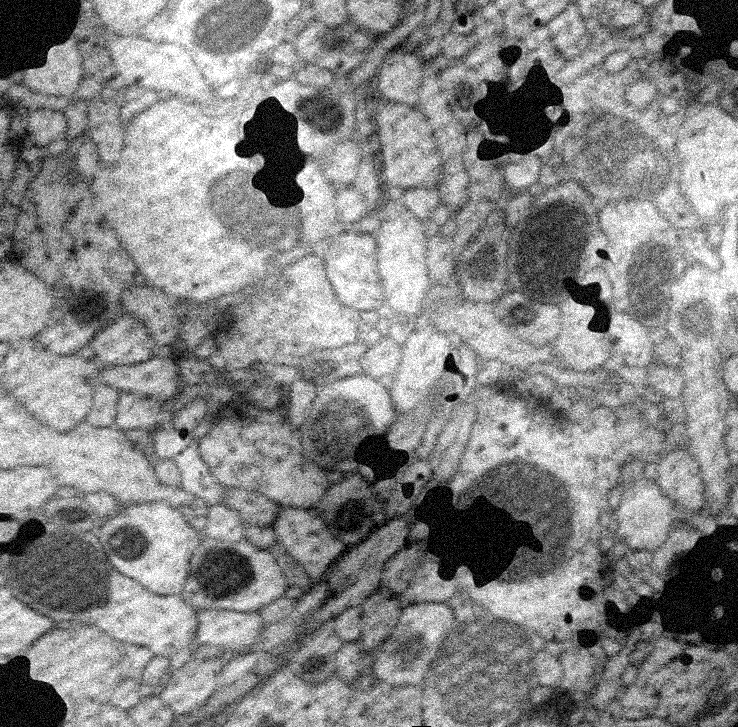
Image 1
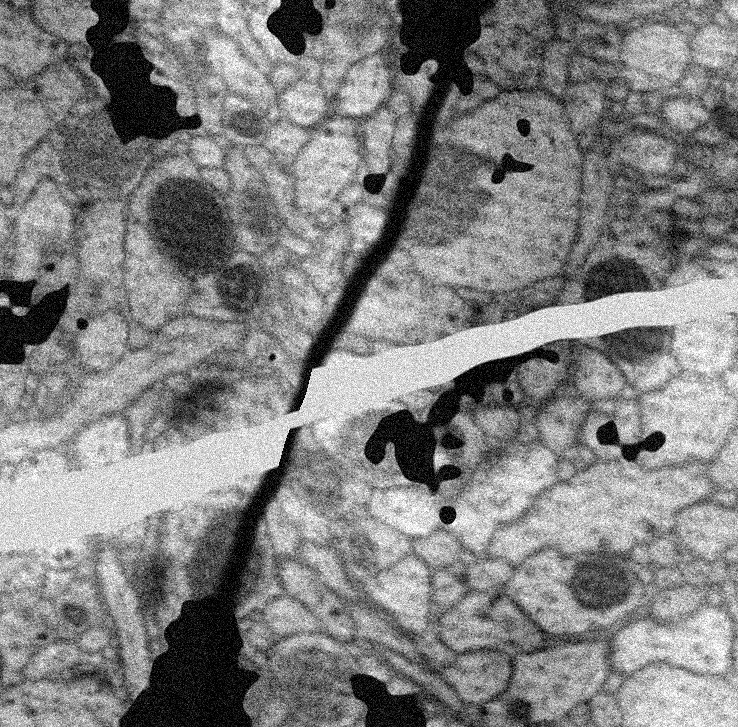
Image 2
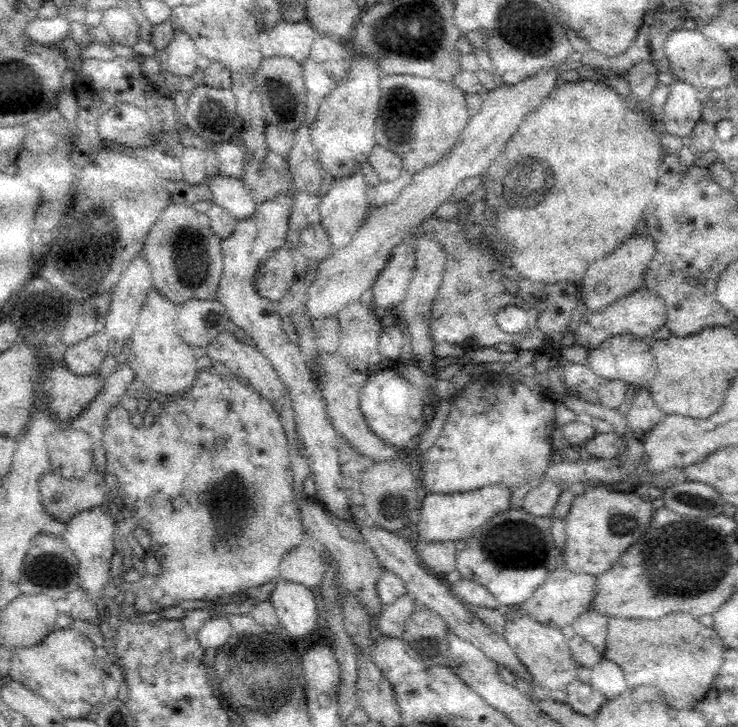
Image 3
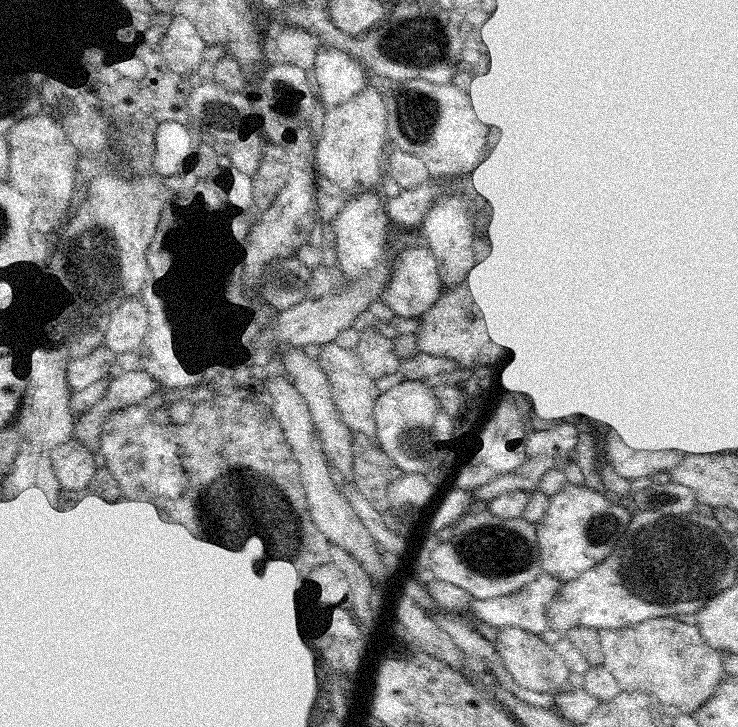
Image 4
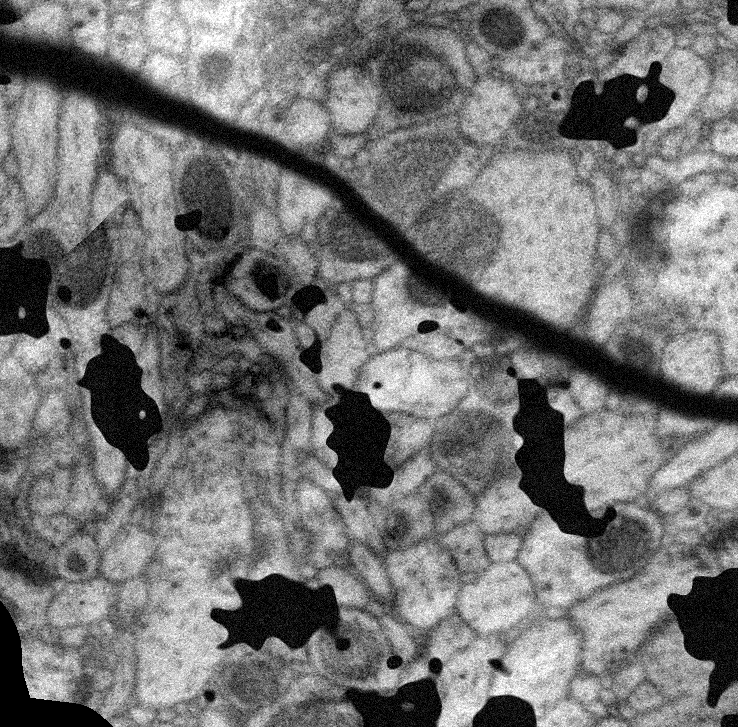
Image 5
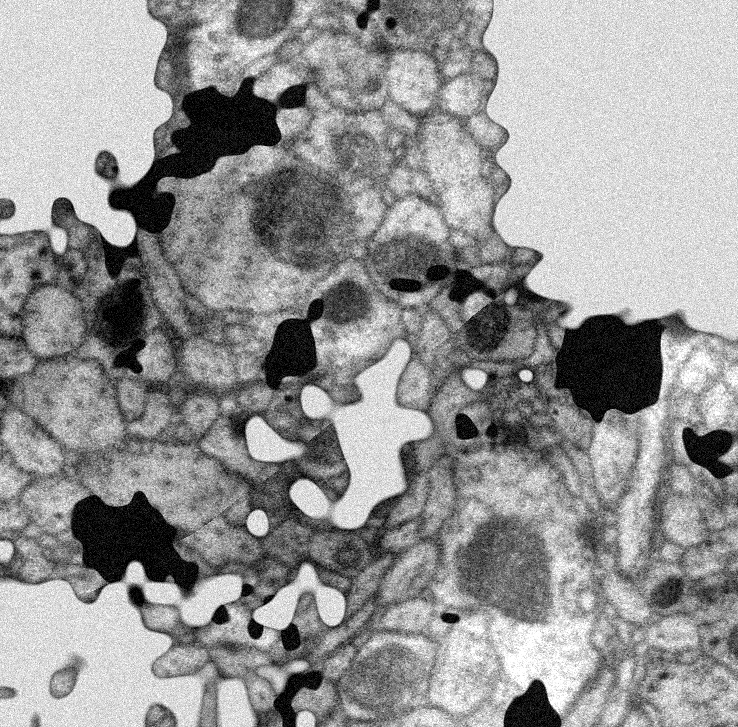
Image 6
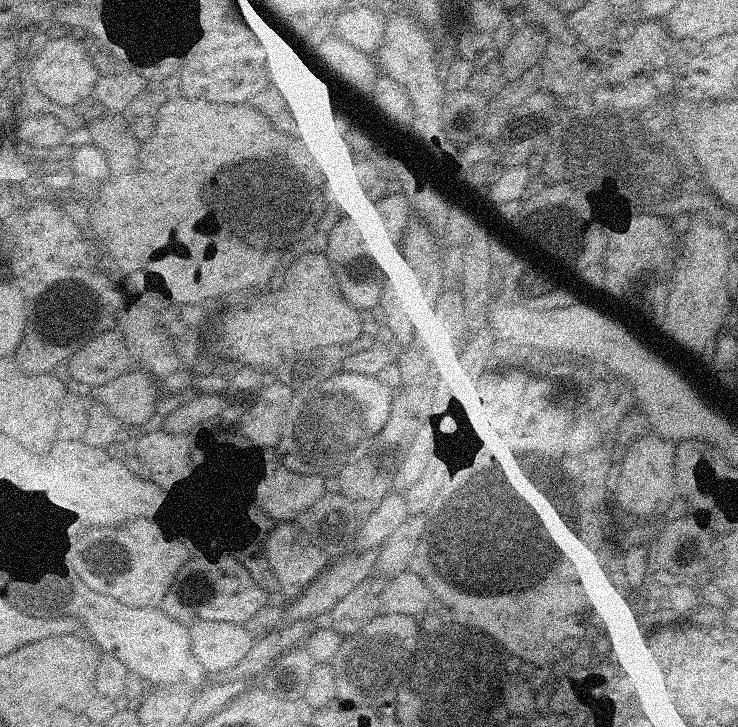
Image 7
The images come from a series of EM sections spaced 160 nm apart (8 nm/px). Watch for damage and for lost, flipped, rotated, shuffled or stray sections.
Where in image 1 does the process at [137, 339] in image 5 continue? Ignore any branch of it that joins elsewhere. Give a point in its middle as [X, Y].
[627, 338]

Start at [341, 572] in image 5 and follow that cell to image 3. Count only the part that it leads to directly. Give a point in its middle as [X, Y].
[303, 565]

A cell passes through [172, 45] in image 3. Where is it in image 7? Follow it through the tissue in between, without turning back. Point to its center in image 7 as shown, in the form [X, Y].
[592, 19]

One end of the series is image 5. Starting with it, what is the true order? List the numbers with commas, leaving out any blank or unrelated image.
5, 6, 2, 7, 1, 4, 3

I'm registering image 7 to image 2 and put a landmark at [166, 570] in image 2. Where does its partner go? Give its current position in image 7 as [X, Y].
[600, 521]

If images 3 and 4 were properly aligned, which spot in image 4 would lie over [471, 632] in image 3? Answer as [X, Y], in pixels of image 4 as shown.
[449, 623]

